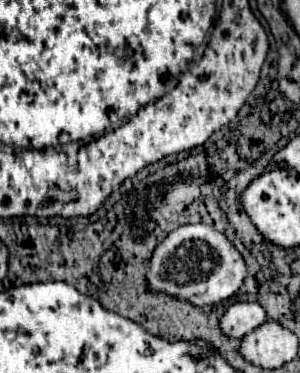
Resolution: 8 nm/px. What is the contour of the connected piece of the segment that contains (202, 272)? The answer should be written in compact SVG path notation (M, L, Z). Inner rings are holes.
M186 224L168 234L160 244L156 246L150 259L146 273L148 290L152 292L162 292L172 298L180 298L182 302L192 302L194 306L204 306L204 304L218 304L232 294L238 292L246 278L246 264L244 258L238 254L238 250L228 242L224 234L218 234L212 226L208 224Z

